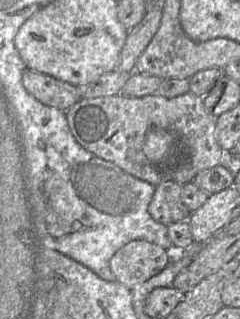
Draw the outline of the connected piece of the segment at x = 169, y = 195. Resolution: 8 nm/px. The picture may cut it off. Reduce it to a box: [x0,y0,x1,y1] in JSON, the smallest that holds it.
[148,180,192,226]

